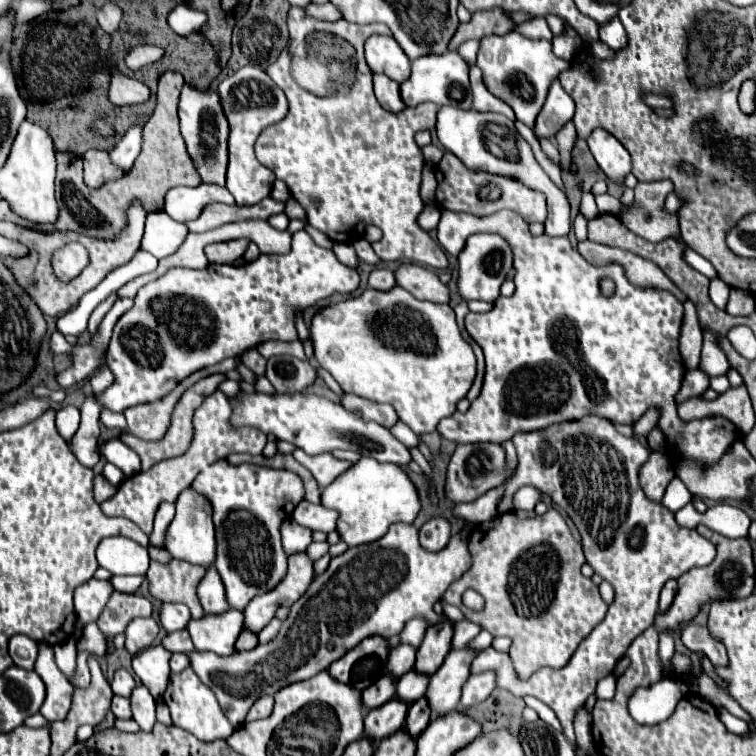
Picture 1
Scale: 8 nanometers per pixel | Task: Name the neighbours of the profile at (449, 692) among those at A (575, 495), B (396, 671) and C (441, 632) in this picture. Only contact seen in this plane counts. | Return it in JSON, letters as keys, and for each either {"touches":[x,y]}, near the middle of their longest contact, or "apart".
{"A":{"touches":[471,663]},"B":"apart","C":{"touches":[440,664]}}

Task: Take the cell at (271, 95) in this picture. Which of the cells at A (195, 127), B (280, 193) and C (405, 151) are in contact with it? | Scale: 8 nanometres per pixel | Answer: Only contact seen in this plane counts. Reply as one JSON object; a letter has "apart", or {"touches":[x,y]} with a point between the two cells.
{"A":{"touches":[228,134]},"B":{"touches":[272,187]},"C":{"touches":[271,124]}}

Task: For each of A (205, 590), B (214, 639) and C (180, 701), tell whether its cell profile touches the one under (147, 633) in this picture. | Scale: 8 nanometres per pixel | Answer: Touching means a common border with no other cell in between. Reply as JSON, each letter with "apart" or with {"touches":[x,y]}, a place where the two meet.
{"A":"apart","B":"apart","C":"apart"}

